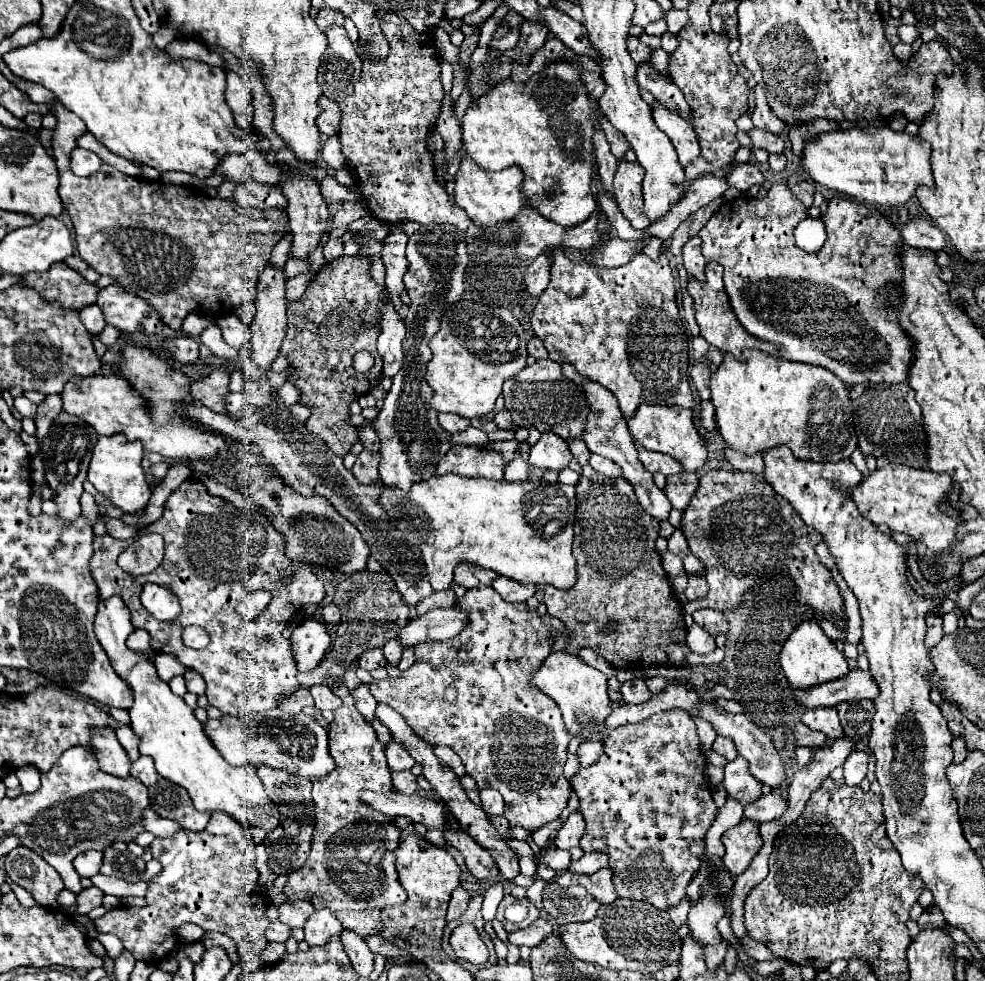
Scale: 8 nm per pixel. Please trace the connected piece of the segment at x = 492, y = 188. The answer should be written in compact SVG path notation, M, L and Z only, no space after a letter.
M468 155L462 159L462 165L456 173L456 183L454 183L454 201L468 213L468 217L482 227L496 227L506 221L512 221L524 207L526 199L520 193L520 183L524 175L518 165L508 167L498 173L490 173L476 165Z

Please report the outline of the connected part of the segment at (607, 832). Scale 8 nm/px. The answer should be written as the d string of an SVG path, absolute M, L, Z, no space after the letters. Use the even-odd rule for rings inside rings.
M670 709L670 711L662 711L662 713L654 713L650 715L648 719L636 723L636 725L622 725L622 727L616 727L608 739L604 739L604 751L600 755L600 759L590 765L590 767L580 767L576 771L576 775L570 779L572 783L572 789L576 791L576 797L580 801L578 805L578 811L582 813L584 821L586 821L586 831L580 839L580 847L584 851L602 851L610 857L610 869L614 871L614 887L616 887L616 893L618 897L622 899L634 899L634 901L646 901L650 905L656 905L658 909L666 911L668 907L672 905L678 905L678 901L682 901L686 897L686 887L688 887L688 881L692 881L692 877L696 875L696 869L700 869L700 857L704 855L704 833L708 831L708 827L712 825L716 813L718 813L718 807L712 799L712 793L708 789L708 783L706 783L706 775L704 775L704 769L706 769L706 757L700 749L700 741L698 741L698 731L696 731L696 725L692 721L692 717L682 711L682 709Z

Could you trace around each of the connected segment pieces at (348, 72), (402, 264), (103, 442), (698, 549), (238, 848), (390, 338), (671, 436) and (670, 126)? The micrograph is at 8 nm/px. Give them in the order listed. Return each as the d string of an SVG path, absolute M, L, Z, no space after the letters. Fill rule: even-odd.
M328 27L322 33L328 37L328 47L318 69L322 95L340 103L340 99L352 95L352 89L356 89L364 61L344 27Z
M388 225L388 235L384 239L384 249L382 249L382 261L386 267L386 287L388 293L392 293L392 303L396 303L396 311L400 311L402 307L402 299L400 293L406 289L402 283L402 275L408 267L406 261L406 243L408 237L400 227Z
M112 435L112 437L98 437L98 443L92 453L90 469L88 469L88 481L100 491L104 497L108 497L116 507L120 507L124 513L138 513L146 507L150 499L150 483L146 481L144 469L142 469L142 443L140 441L126 441L124 435Z
M710 471L710 473L706 473L706 475L700 479L700 489L698 489L696 495L692 497L688 509L684 511L684 521L682 521L682 525L684 525L682 531L684 531L684 537L686 537L686 541L688 541L688 547L690 547L692 555L698 557L700 563L704 565L704 569L706 569L706 581L708 581L708 587L710 587L710 591L708 591L708 595L706 595L704 599L696 599L696 601L688 603L688 605L684 607L684 611L686 611L686 613L694 613L694 611L706 609L706 607L708 607L708 609L724 611L724 615L728 615L728 619L730 619L730 621L728 621L730 629L728 629L728 633L726 633L726 647L724 647L724 651L736 653L736 651L756 649L758 645L782 645L782 641L790 635L792 627L794 627L794 625L800 625L802 621L812 621L812 619L818 617L818 615L824 617L824 619L830 619L830 617L836 619L836 617L840 617L844 601L842 601L842 597L840 597L840 593L838 593L838 587L836 587L836 583L834 579L832 579L830 570L818 561L818 555L816 555L816 551L814 551L816 543L822 541L822 537L820 537L812 527L806 527L806 523L804 523L804 521L800 519L800 515L792 509L792 505L790 505L784 497L780 497L778 493L774 493L772 487L764 481L762 475L740 473L740 471L736 471L736 473L732 473L732 471Z
M212 813L210 823L204 831L196 833L182 829L180 833L176 833L176 837L166 837L166 839L156 837L150 845L150 851L152 857L160 861L162 871L156 877L152 877L152 881L148 883L146 907L116 907L108 911L104 917L94 921L100 933L112 933L120 937L124 949L128 949L136 959L144 959L150 963L158 963L160 959L172 953L174 945L178 943L178 927L184 923L196 923L204 931L218 931L228 935L235 943L239 961L240 958L249 961L262 955L264 947L268 945L264 937L270 925L266 915L268 897L266 897L266 889L260 887L258 883L258 869L254 865L256 845L250 833L246 833L246 829L242 829L238 821L234 821L226 813Z
M388 301L384 307L384 315L382 315L382 331L378 337L378 353L384 361L384 375L394 377L404 363L404 349L402 349L402 341L406 335L404 323L400 321L400 315L394 311L394 305Z
M640 405L636 415L628 421L628 429L632 437L650 451L660 451L670 455L682 465L682 471L692 473L704 467L708 451L704 447L704 439L700 437L694 425L694 411L690 409L676 409L676 407L662 407L662 405Z
M654 101L652 117L654 117L658 129L662 133L666 133L668 139L672 141L682 167L686 167L694 157L700 155L700 145L698 145L694 129L676 111L666 109L660 101Z

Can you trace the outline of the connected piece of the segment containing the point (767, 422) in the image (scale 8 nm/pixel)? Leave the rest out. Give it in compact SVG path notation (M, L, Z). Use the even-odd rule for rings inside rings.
M758 349L744 351L744 357L746 361L738 361L734 355L726 353L722 365L712 373L710 379L712 405L716 409L716 427L728 447L744 455L752 455L764 453L766 449L772 449L776 445L788 445L794 457L816 463L836 463L852 455L852 451L858 447L852 419L852 401L848 397L848 387L834 373L824 367L778 359Z

